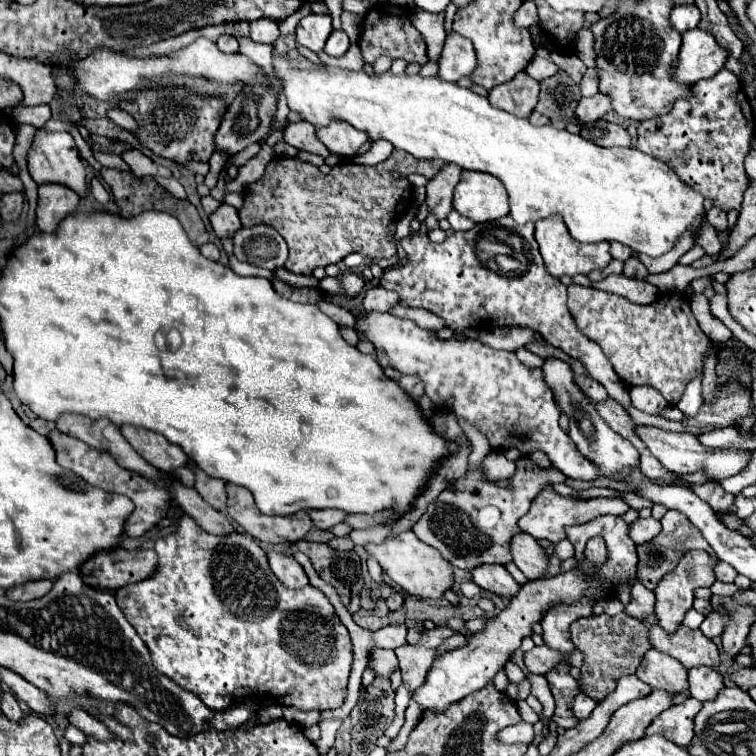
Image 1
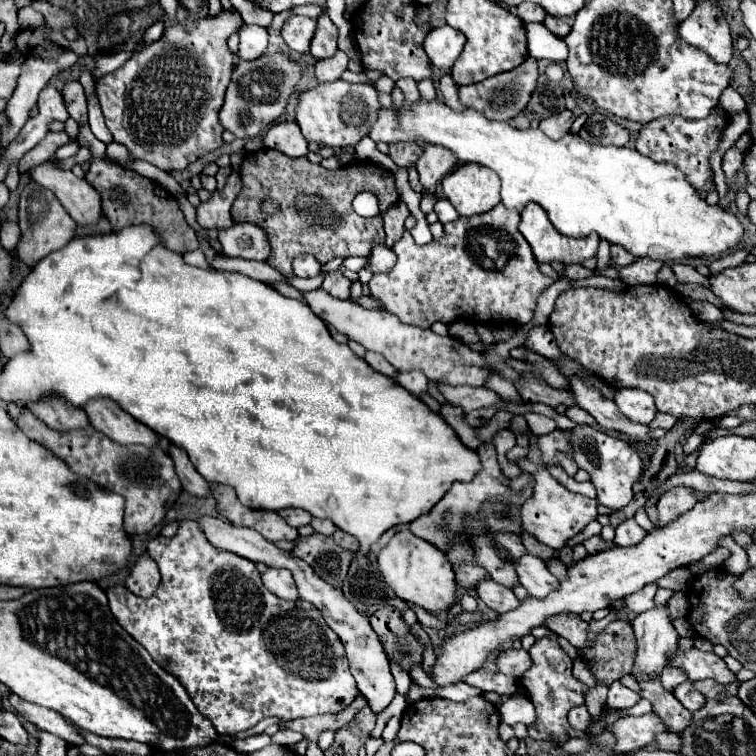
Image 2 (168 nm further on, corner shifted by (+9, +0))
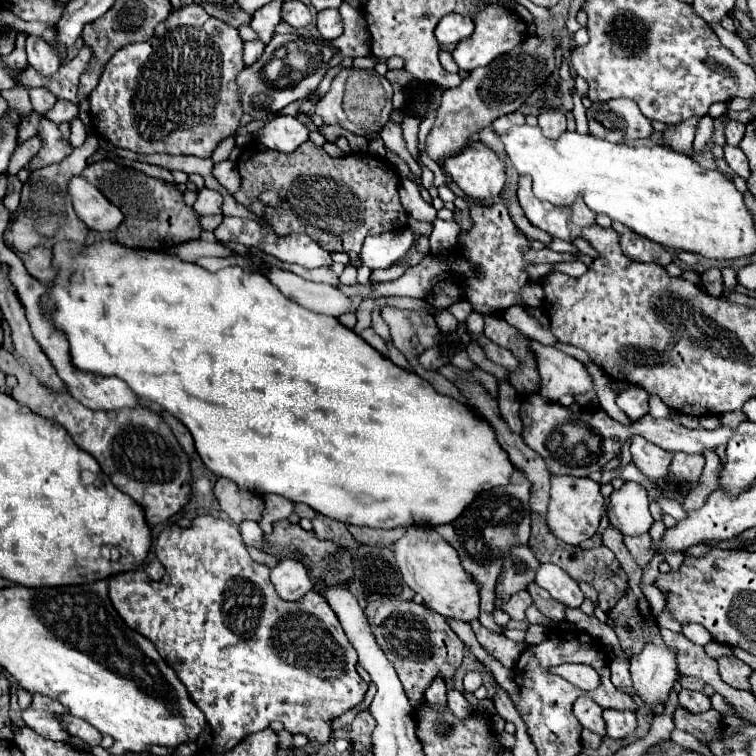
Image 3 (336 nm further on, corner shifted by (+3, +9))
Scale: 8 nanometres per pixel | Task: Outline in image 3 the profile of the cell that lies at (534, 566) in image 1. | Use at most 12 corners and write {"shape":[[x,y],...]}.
{"shape":[[541,564],[535,582],[553,600],[579,608],[579,584],[555,564]]}

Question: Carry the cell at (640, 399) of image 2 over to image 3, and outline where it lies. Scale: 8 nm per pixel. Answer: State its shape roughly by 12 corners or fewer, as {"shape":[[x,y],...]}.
{"shape":[[643,388],[619,392],[617,406],[637,420],[649,412],[649,394]]}

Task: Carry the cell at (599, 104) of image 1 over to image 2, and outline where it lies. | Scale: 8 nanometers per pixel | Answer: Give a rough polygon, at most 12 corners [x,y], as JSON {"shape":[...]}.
{"shape":[[569,109],[547,117],[539,129],[551,137],[561,139],[569,133],[575,113]]}

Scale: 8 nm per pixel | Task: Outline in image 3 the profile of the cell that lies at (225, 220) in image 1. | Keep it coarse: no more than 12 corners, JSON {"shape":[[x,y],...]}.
{"shape":[[201,188],[193,208],[201,216],[221,214],[223,196]]}

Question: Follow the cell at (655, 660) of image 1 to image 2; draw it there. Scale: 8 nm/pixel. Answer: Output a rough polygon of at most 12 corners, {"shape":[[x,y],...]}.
{"shape":[[661,677],[637,679],[641,697],[673,731],[689,723],[685,709],[673,691],[661,685]]}

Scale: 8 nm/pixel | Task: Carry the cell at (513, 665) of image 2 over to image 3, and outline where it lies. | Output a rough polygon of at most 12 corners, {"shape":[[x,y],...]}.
{"shape":[[471,622],[479,644],[505,668],[513,668],[519,650],[507,636]]}

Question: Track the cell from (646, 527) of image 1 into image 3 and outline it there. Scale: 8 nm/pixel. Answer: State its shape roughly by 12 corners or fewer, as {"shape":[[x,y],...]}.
{"shape":[[627,536],[625,546],[639,568],[651,560],[651,536]]}

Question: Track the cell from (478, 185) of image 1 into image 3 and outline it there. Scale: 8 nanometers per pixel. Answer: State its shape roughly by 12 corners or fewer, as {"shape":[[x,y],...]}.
{"shape":[[471,142],[443,166],[469,198],[493,200],[505,162]]}

